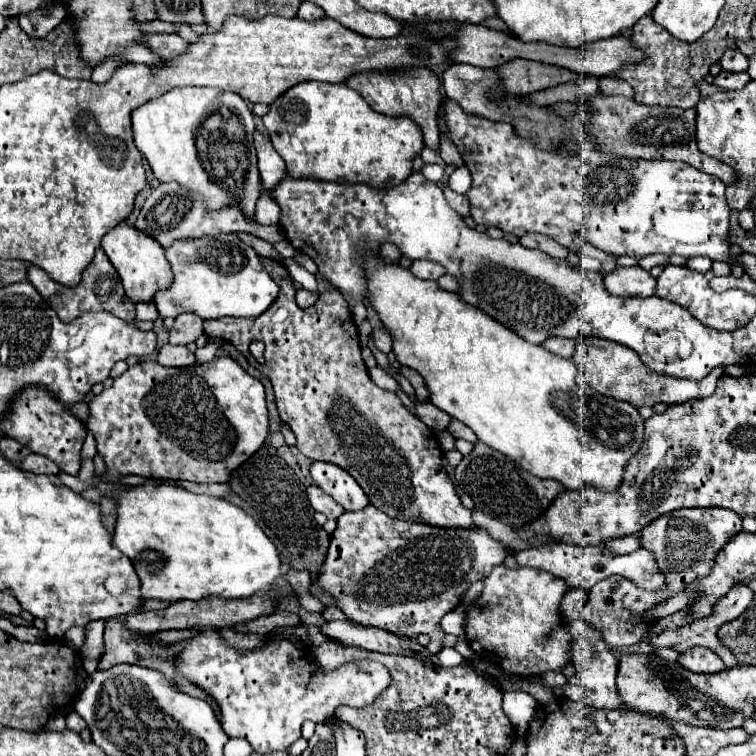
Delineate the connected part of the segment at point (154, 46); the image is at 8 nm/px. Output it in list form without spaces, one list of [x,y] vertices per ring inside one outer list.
[[[141,34],[139,42],[159,54],[163,60],[173,58],[175,54],[183,54],[183,50],[187,50],[187,42],[177,34]]]

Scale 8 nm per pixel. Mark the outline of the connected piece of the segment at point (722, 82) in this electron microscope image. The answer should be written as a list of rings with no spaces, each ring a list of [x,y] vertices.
[[[719,72],[713,78],[713,84],[723,88],[723,90],[739,90],[749,84],[749,74],[747,72]]]

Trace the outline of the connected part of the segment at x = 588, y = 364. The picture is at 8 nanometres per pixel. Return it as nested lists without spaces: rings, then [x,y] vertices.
[[[581,338],[575,350],[575,364],[579,368],[579,384],[587,384],[597,392],[603,392],[605,396],[615,396],[619,400],[625,400],[629,404],[633,404],[635,408],[641,406],[653,406],[657,402],[665,402],[665,404],[683,404],[689,400],[699,400],[699,398],[707,398],[715,392],[715,386],[719,382],[719,378],[723,376],[723,368],[715,368],[711,372],[711,376],[699,380],[699,382],[691,382],[691,380],[683,380],[683,378],[675,378],[675,376],[661,376],[655,374],[653,370],[647,370],[647,366],[643,366],[641,358],[635,354],[635,350],[605,340],[605,338]]]

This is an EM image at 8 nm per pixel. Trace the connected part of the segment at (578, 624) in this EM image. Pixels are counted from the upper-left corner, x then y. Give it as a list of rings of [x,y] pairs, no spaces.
[[[583,620],[571,622],[569,630],[573,634],[573,664],[577,668],[577,674],[571,680],[567,680],[565,686],[555,690],[557,696],[565,696],[595,708],[623,708],[615,688],[615,676],[617,676],[615,652],[603,642],[601,632],[595,626],[585,624]]]

